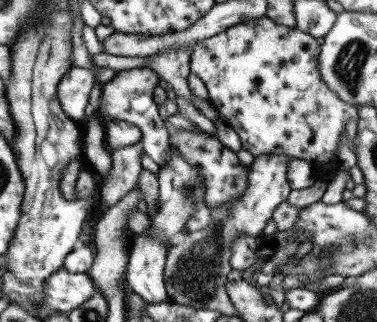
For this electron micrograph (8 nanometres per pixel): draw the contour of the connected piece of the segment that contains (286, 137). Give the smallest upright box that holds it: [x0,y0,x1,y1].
[190,16,359,182]

